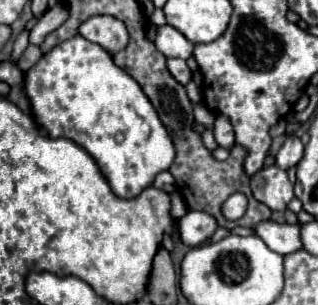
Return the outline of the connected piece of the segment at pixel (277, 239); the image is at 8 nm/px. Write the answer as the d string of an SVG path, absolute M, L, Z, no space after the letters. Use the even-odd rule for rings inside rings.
M261 221L253 231L271 251L275 251L279 255L287 255L287 253L301 249L299 225Z

